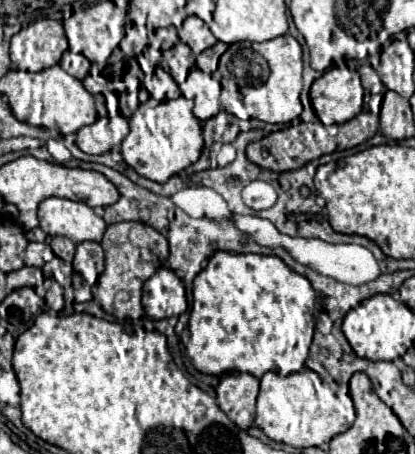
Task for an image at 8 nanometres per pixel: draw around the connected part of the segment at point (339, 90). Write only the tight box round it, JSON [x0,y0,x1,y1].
[310,68,362,124]

